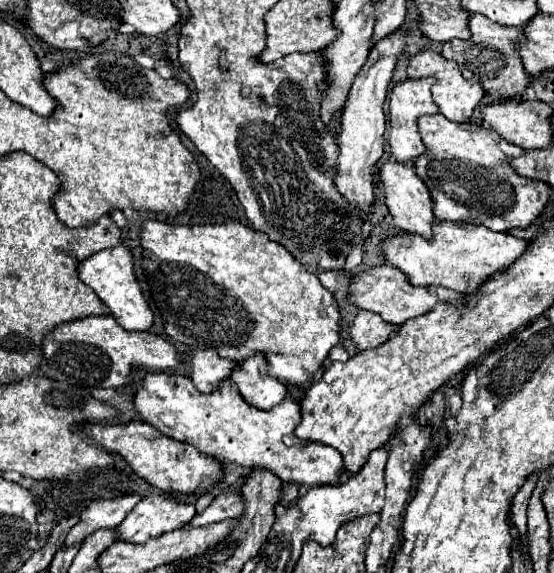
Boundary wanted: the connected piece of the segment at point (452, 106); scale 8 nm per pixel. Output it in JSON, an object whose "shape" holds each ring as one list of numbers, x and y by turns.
{"shape":[[420,51,416,53,410,63,408,63,408,77,412,79,422,79,422,77,434,77,436,83,432,85,432,95,434,95,434,103,438,105,438,111,448,117,450,121,462,123,462,121,470,121,474,109,478,107,478,103,484,97,484,89,482,85,478,85,476,79,464,79,458,65,454,65,454,61,444,59,440,53,434,51]]}

